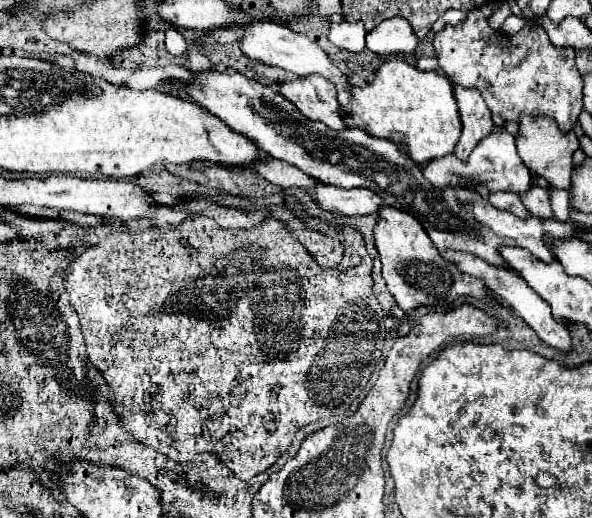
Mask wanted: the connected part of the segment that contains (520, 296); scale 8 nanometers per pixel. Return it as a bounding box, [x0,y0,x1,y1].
[442,251,572,353]

